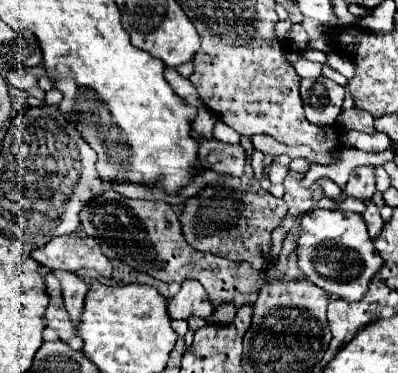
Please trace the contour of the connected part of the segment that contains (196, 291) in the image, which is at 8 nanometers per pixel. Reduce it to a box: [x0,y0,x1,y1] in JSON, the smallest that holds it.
[169,280,211,320]

